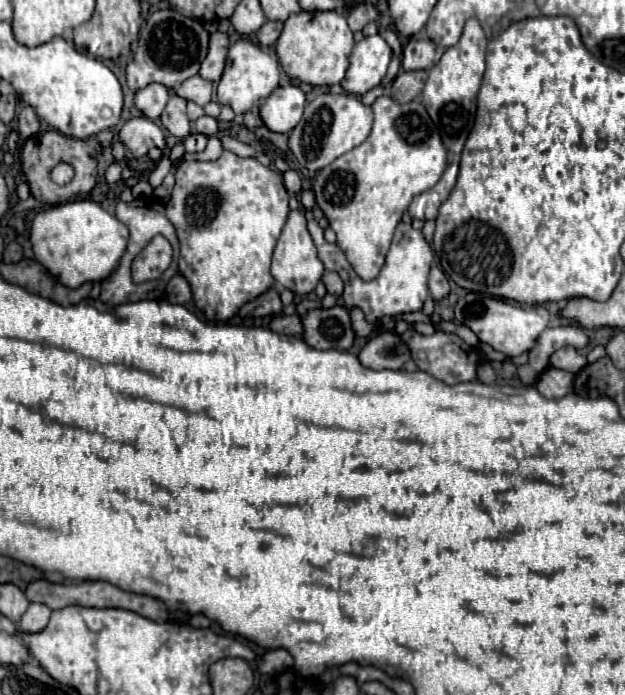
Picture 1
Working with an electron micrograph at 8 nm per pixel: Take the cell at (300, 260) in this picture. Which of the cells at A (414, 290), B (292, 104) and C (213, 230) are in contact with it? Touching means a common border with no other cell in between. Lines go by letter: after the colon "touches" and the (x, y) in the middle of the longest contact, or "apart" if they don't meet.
A: touches (315, 246)
B: apart
C: touches (274, 248)

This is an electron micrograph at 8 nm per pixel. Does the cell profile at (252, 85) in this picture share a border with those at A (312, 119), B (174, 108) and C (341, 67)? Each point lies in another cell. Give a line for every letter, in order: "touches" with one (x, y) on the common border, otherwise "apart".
A: apart
B: apart
C: touches (278, 61)

